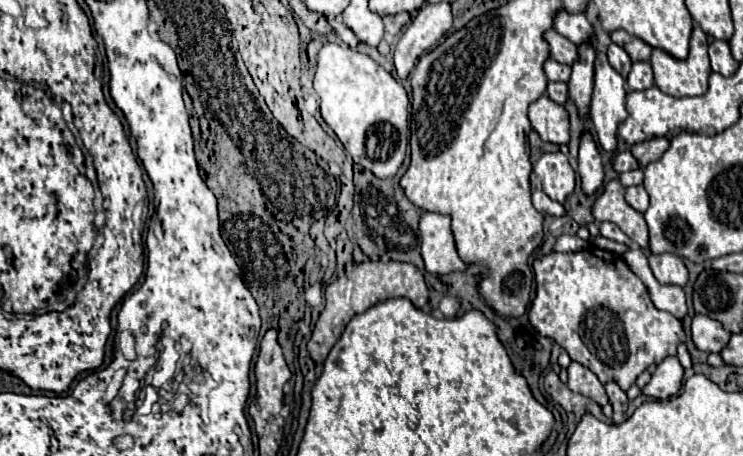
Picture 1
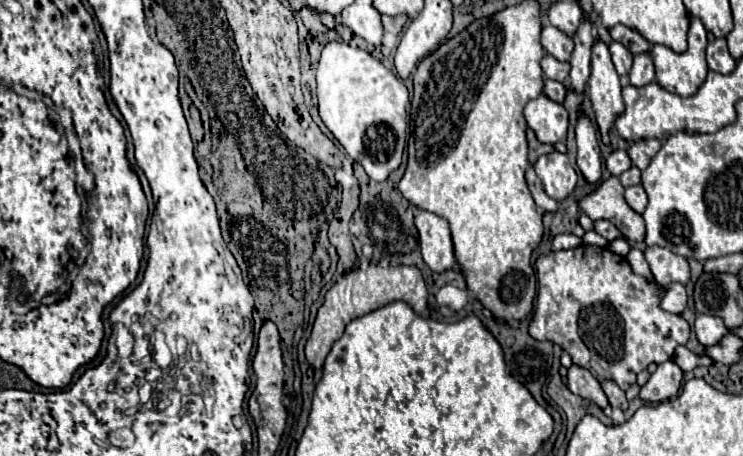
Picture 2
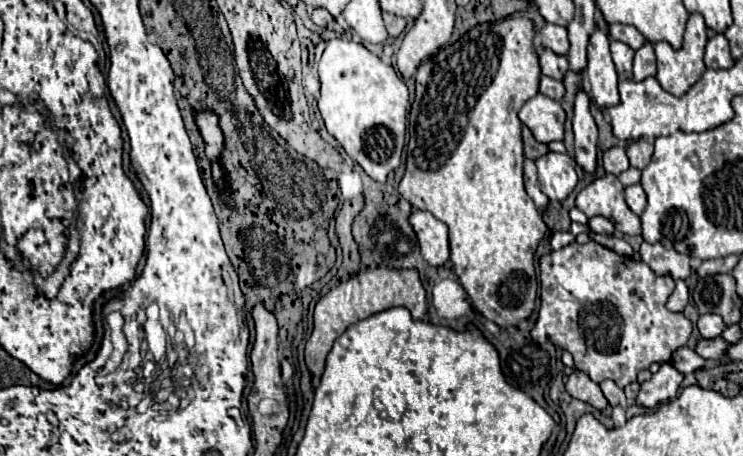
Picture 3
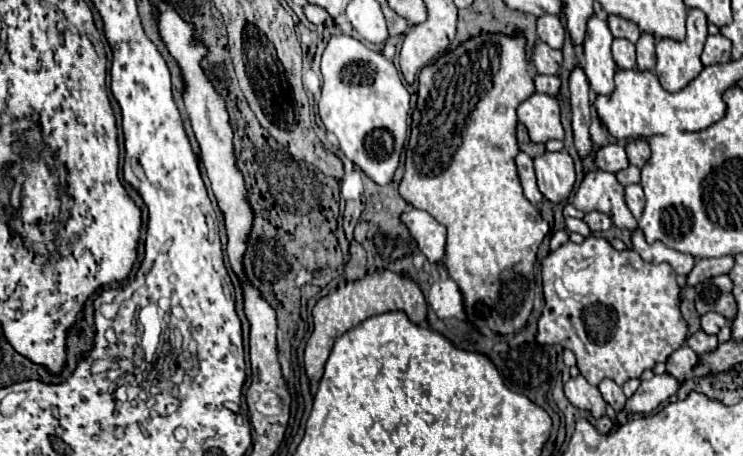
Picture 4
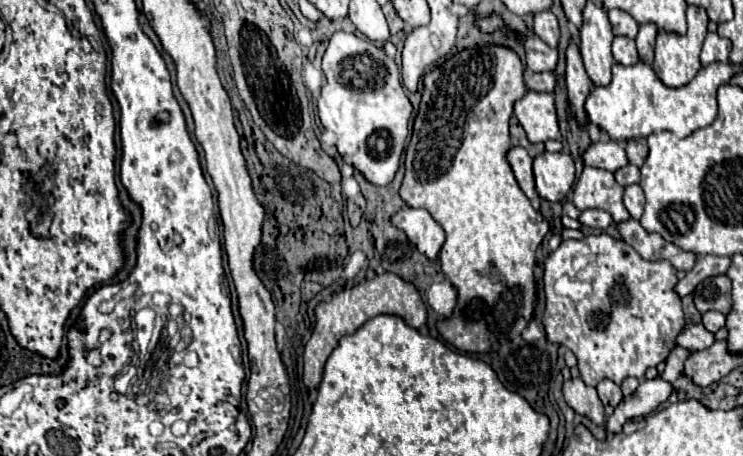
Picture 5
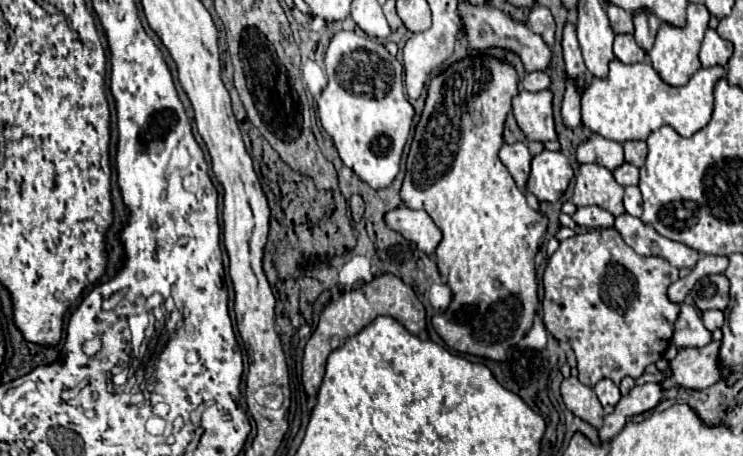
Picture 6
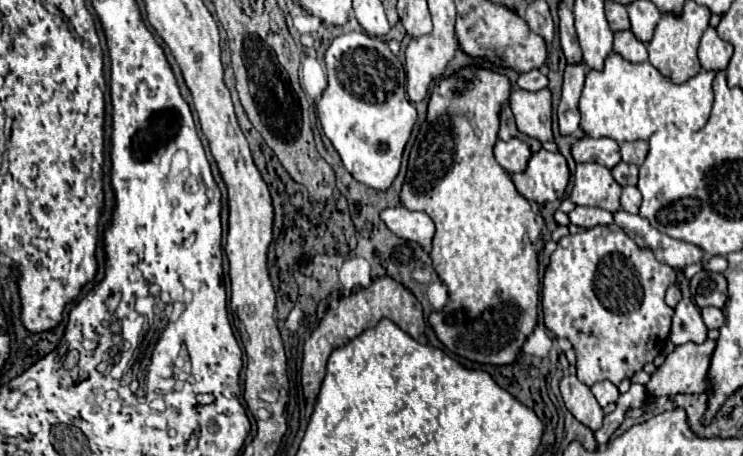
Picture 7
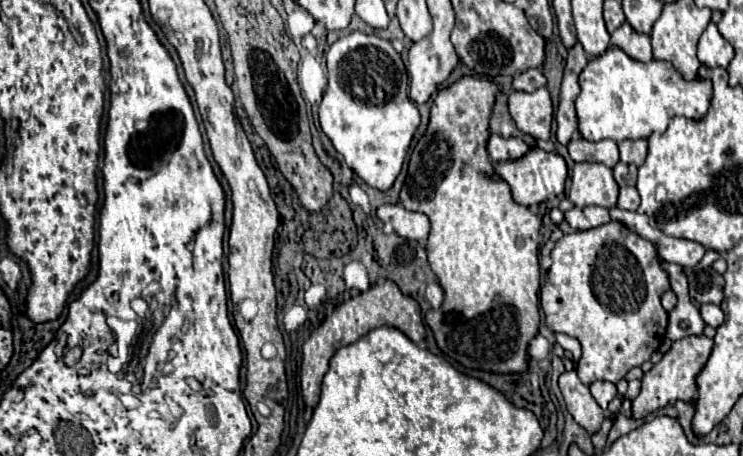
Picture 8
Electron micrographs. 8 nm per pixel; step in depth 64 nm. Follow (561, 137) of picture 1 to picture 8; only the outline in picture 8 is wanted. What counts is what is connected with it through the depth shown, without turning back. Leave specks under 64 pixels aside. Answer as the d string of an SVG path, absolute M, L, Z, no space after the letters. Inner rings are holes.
M538 88L534 92L512 90L508 108L520 132L530 134L538 140L550 140L552 102L548 88Z

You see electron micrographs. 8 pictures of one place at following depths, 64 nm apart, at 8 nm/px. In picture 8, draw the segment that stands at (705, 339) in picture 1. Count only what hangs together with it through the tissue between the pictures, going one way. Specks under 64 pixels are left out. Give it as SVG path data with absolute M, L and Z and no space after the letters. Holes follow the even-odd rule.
M702 304L700 306L700 314L704 318L704 322L712 328L718 328L722 322L724 322L724 312L720 306L716 304Z

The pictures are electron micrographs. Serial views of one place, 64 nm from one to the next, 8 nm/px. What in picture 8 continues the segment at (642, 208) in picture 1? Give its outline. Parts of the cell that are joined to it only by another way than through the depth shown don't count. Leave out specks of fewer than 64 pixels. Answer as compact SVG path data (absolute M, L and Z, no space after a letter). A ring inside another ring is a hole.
M620 188L620 196L618 196L618 206L624 210L636 210L640 204L640 194L636 192L636 188Z

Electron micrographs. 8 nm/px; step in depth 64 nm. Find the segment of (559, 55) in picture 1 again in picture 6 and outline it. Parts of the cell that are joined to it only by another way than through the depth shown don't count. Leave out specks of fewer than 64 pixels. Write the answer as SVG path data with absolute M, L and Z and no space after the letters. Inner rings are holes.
M534 6L530 10L530 16L528 16L528 26L538 34L542 36L542 40L548 44L548 46L554 46L554 34L556 34L556 22L550 14L548 8L544 6Z

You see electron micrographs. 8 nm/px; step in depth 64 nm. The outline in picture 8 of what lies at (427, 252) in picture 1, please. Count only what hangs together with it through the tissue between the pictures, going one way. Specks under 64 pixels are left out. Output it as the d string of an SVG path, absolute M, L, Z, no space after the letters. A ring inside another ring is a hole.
M384 204L378 208L378 218L394 228L398 236L408 240L426 240L430 232L430 220L422 212L410 212L402 204Z

